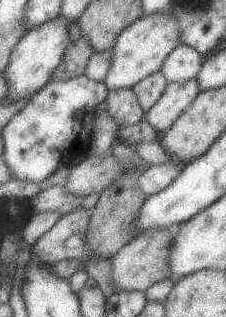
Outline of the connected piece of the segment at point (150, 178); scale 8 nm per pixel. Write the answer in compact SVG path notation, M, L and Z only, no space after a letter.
M174 158L163 164L149 165L140 176L139 186L146 195L159 194L180 177L184 167L184 163Z

